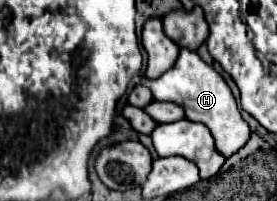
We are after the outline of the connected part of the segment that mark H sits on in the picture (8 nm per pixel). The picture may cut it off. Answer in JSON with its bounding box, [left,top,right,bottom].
[141,49,251,157]

